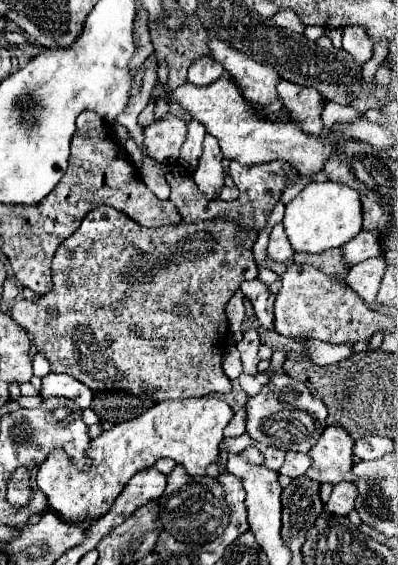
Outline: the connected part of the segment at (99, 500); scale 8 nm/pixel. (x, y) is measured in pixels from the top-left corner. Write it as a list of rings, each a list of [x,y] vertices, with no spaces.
[[[210,395],[156,403],[136,419],[124,421],[92,439],[88,457],[92,457],[94,465],[90,471],[78,471],[62,451],[52,453],[38,469],[38,489],[46,493],[50,507],[62,517],[62,521],[94,521],[110,511],[110,505],[134,473],[152,467],[162,457],[174,459],[192,477],[206,475],[206,467],[218,459],[222,431],[230,419],[230,405]]]

